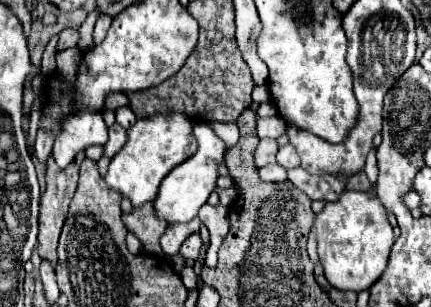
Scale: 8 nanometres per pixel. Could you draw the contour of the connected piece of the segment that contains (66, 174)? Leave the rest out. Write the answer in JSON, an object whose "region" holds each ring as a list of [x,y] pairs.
{"region":[[[52,158],[46,166],[46,192],[40,200],[40,232],[38,232],[38,252],[56,266],[56,246],[58,236],[68,212],[72,194],[76,192],[78,166],[72,164],[68,170],[60,170]]]}

